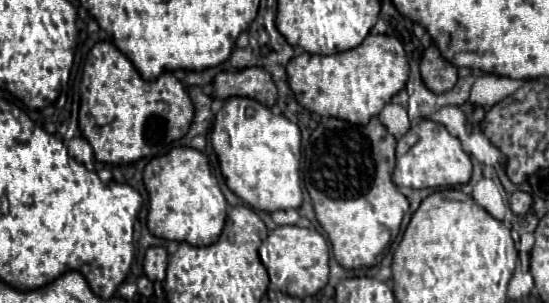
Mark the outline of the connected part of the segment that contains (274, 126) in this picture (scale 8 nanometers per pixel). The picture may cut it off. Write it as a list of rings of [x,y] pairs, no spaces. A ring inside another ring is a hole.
[[[227,98],[223,102],[223,108],[215,116],[211,144],[219,158],[219,168],[225,184],[233,194],[237,194],[251,208],[263,212],[275,212],[275,210],[289,210],[301,206],[303,202],[301,180],[299,180],[301,130],[295,122],[291,122],[285,116],[275,116],[267,106],[251,98]]]

